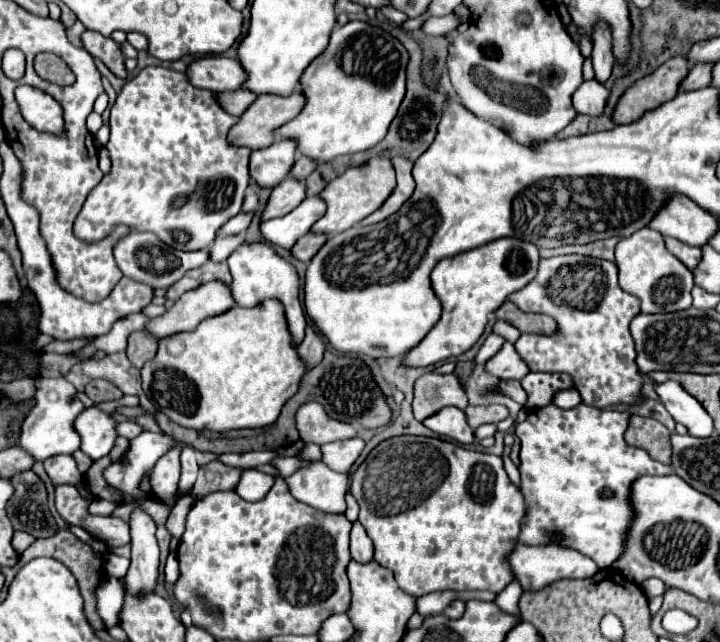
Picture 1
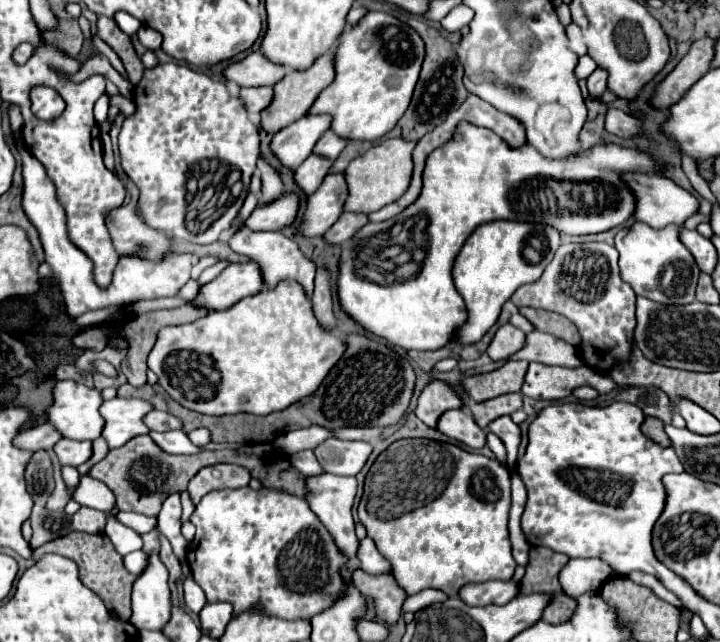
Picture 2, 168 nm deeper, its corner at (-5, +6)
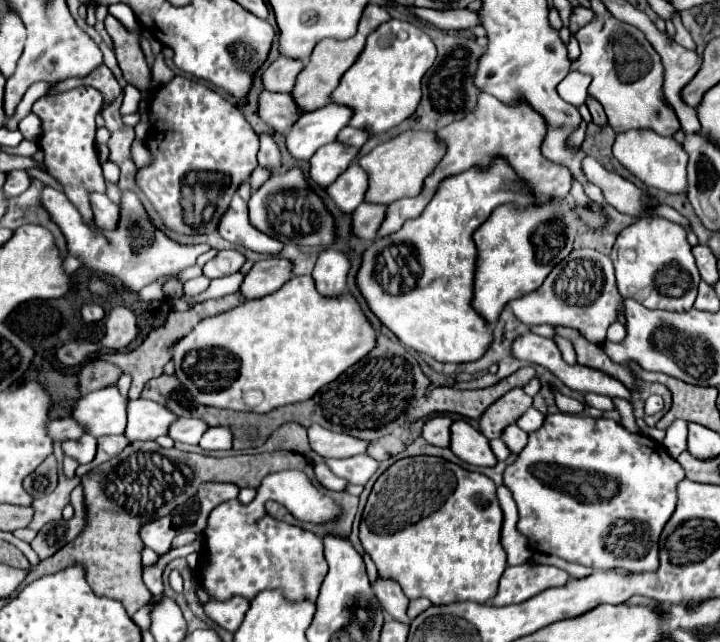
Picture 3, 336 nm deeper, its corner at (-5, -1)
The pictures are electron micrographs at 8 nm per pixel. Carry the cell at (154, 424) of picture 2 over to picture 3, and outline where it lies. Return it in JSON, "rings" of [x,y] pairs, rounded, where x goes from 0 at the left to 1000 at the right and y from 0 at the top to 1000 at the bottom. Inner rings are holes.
{"rings":[[[247,653],[244,662],[239,662],[236,668],[236,681],[242,687],[253,687],[253,690],[267,690],[275,693],[278,681],[289,671],[289,659],[281,653]]]}

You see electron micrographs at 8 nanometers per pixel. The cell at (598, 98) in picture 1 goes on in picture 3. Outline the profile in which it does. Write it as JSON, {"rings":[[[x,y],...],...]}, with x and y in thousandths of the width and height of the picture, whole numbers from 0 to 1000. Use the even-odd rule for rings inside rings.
{"rings":[[[861,207],[856,210],[853,245],[897,291],[908,291],[925,301],[953,301],[956,298],[956,279],[953,279],[956,238],[939,217],[917,213],[911,207]]]}

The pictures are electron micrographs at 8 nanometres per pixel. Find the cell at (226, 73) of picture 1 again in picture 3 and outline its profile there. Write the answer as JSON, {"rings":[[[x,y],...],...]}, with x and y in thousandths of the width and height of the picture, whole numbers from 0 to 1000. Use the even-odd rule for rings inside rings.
{"rings":[[[403,89],[383,92],[364,117],[367,136],[372,142],[406,142],[419,104],[422,98],[417,92],[403,92]]]}

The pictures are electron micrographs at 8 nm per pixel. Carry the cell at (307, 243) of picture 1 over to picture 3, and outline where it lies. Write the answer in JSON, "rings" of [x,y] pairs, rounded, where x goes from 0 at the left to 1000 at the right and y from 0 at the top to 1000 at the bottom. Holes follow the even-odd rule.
{"rings":[[[503,316],[494,329],[492,329],[492,341],[489,341],[489,357],[492,363],[506,375],[506,379],[517,379],[522,372],[525,354],[531,350],[533,338],[536,338],[536,319],[519,319],[519,316]]]}

